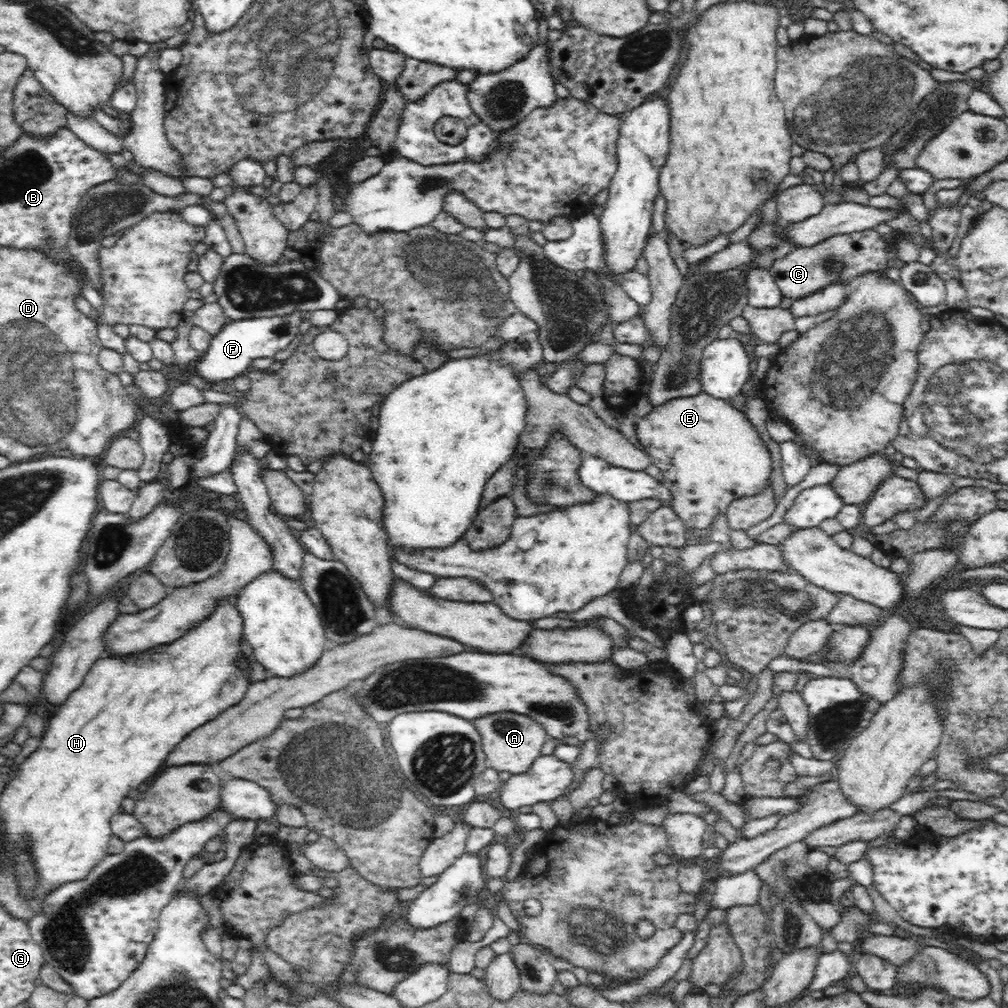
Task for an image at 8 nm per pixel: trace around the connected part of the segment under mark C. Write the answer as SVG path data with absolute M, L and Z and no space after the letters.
M864 230L853 234L837 235L818 242L811 247L794 249L790 254L780 256L772 263L768 271L775 278L783 297L796 301L817 293L824 286L834 284L836 280L849 282L863 273L875 272L888 268L888 260L896 258L896 254L886 250L886 242L880 238L876 230Z

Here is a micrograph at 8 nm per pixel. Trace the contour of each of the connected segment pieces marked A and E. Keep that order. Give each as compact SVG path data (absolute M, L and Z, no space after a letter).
M512 712L485 715L483 718L471 720L478 733L481 734L483 751L487 756L487 764L499 772L520 775L532 768L532 763L541 755L542 747L549 736L543 726L528 716Z
M701 392L696 396L669 400L641 418L636 424L636 432L648 450L650 461L661 470L663 485L671 491L669 507L675 510L685 526L710 528L714 518L724 515L733 500L757 495L768 486L773 469L768 447L744 411L724 399Z

